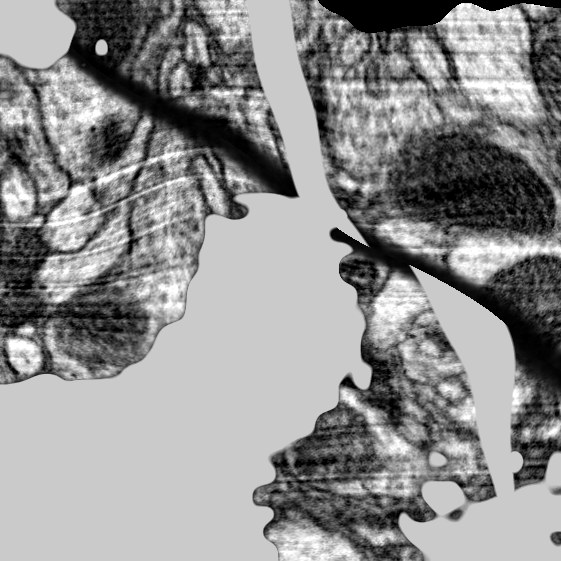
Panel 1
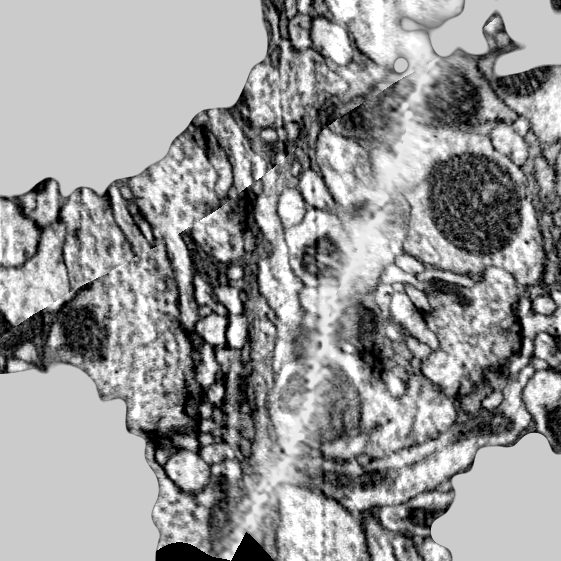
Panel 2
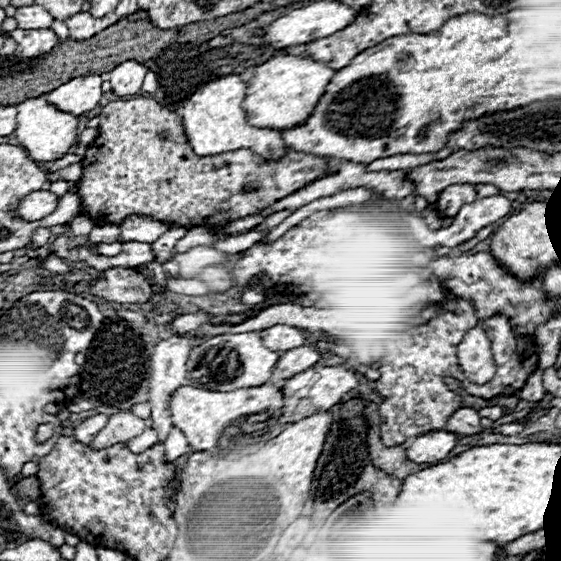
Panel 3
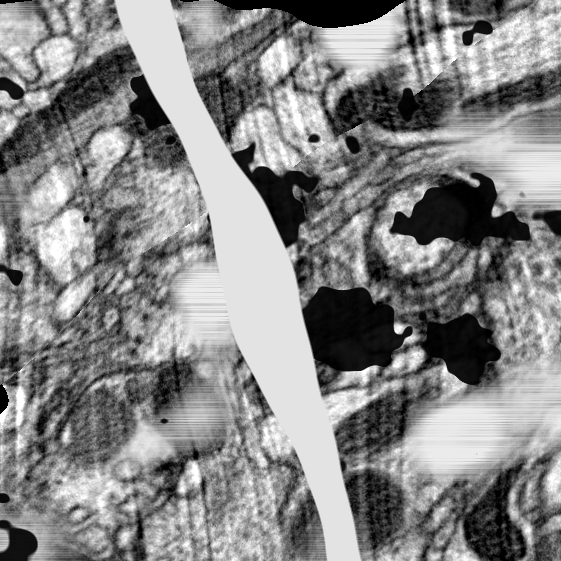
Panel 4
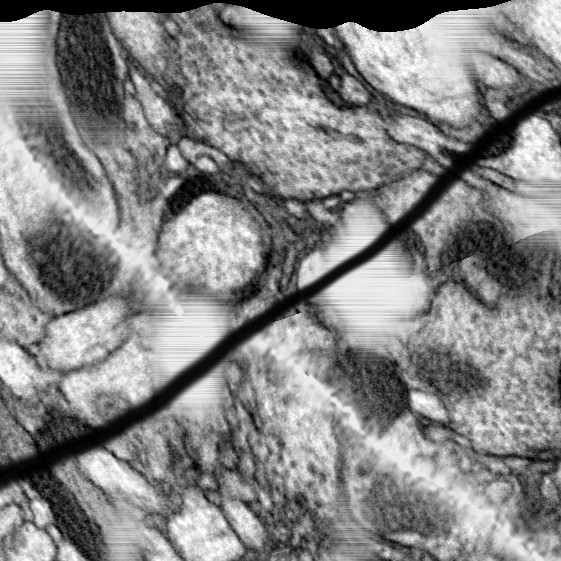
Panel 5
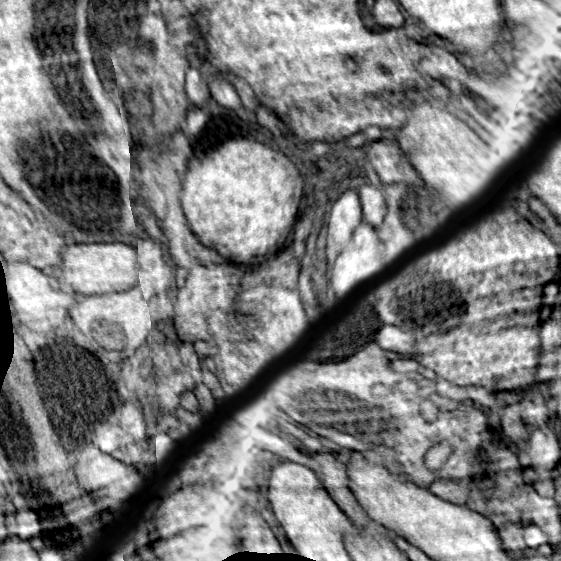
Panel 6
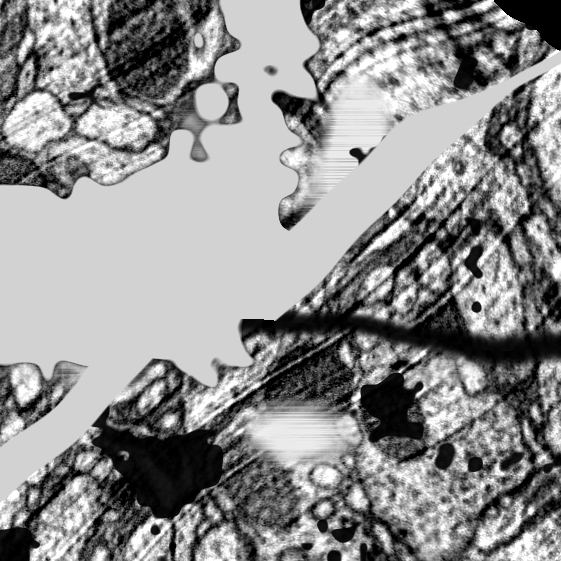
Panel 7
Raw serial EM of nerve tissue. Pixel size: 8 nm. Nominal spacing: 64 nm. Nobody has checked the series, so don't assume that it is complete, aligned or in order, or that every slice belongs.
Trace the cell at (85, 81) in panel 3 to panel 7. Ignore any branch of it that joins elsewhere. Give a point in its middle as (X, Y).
(25, 380)

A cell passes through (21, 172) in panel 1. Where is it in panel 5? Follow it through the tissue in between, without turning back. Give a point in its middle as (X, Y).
(14, 366)

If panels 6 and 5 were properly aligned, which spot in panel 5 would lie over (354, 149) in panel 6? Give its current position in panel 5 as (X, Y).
(326, 210)

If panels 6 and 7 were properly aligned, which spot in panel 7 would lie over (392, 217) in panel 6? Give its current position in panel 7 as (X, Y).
(409, 317)

